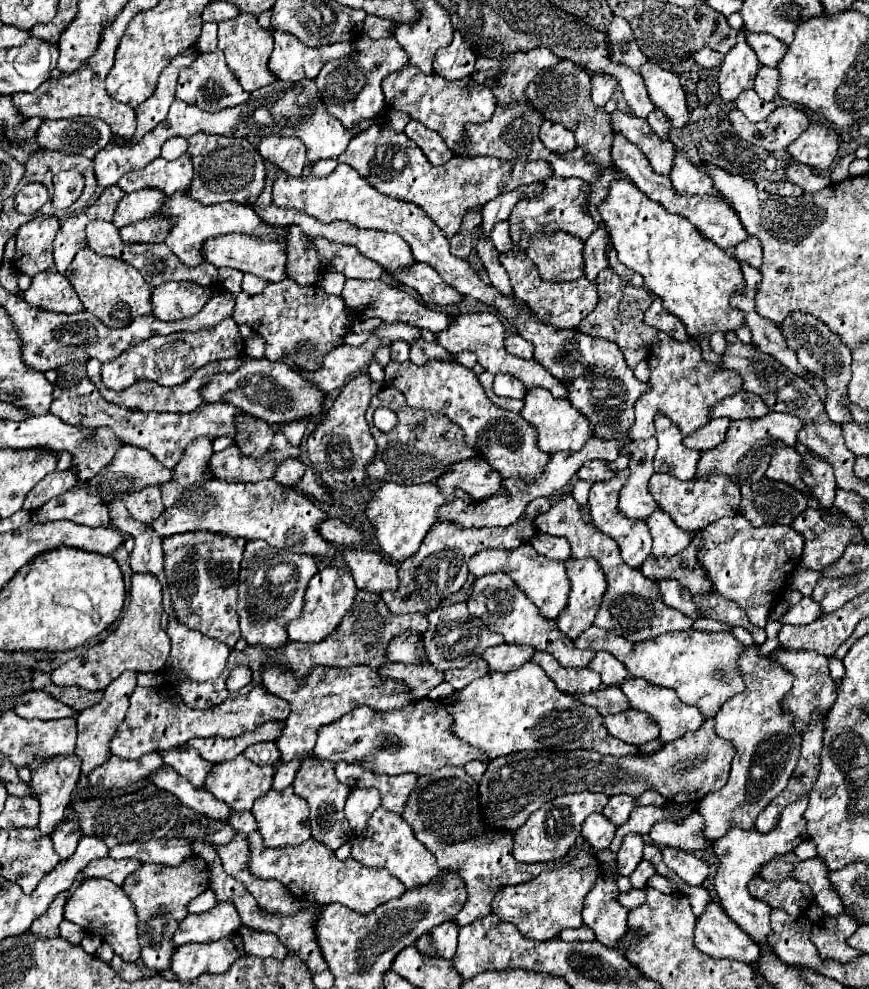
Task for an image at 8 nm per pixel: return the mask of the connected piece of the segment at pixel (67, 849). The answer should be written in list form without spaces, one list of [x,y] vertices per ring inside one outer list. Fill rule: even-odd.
[[[65,822],[65,824],[61,824],[61,826],[51,834],[55,852],[59,854],[61,862],[65,862],[65,860],[75,852],[77,842],[79,842],[81,836],[83,836],[83,834],[81,834],[81,830],[79,830],[79,824],[75,824],[75,822]]]

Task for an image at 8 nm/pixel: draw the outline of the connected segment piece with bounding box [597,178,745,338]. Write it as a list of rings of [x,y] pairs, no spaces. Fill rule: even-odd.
[[[615,178],[611,182],[607,198],[599,204],[599,214],[603,224],[611,230],[611,242],[617,250],[619,262],[625,264],[629,270],[643,276],[645,286],[663,300],[665,310],[675,314],[685,326],[687,332],[699,338],[709,338],[713,332],[729,332],[739,328],[745,322],[745,314],[739,308],[729,304],[729,294],[739,292],[743,288],[743,274],[739,272],[739,262],[721,250],[715,242],[703,238],[703,234],[685,220],[685,216],[667,212],[659,202],[653,202],[647,194],[643,194],[633,180],[629,178]]]

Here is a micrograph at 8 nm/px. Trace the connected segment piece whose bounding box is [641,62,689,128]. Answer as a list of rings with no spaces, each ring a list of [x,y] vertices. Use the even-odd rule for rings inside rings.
[[[645,62],[641,68],[641,76],[655,108],[663,110],[673,128],[683,128],[689,120],[689,110],[679,78],[673,72],[663,70],[655,62]]]

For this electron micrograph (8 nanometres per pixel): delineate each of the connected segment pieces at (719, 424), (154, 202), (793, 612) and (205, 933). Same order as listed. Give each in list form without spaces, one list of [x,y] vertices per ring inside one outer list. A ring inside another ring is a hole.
[[[713,418],[709,424],[705,424],[703,428],[699,428],[697,432],[685,436],[683,444],[687,448],[699,450],[699,452],[715,448],[717,444],[721,444],[725,440],[729,424],[731,424],[731,420],[727,420],[727,418]]]
[[[143,188],[139,192],[125,194],[119,202],[113,224],[117,228],[123,228],[123,226],[139,222],[143,218],[155,216],[163,208],[165,200],[167,200],[167,194],[157,188]]]
[[[803,596],[803,600],[799,604],[795,604],[793,608],[789,608],[785,612],[783,624],[811,624],[821,614],[823,614],[821,606],[811,596]]]
[[[219,902],[205,914],[189,914],[173,934],[173,944],[183,946],[189,942],[213,942],[237,932],[241,926],[239,912],[231,902]]]

